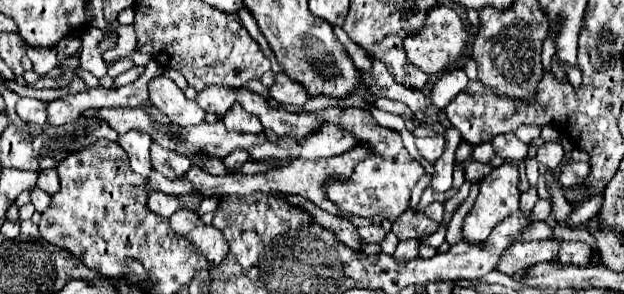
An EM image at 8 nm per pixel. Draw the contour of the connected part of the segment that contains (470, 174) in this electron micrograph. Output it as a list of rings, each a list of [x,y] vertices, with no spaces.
[[[473,158],[461,162],[461,168],[463,168],[463,174],[465,174],[465,180],[475,184],[475,182],[481,182],[485,176],[491,174],[491,164],[483,164],[483,162],[477,162]]]

